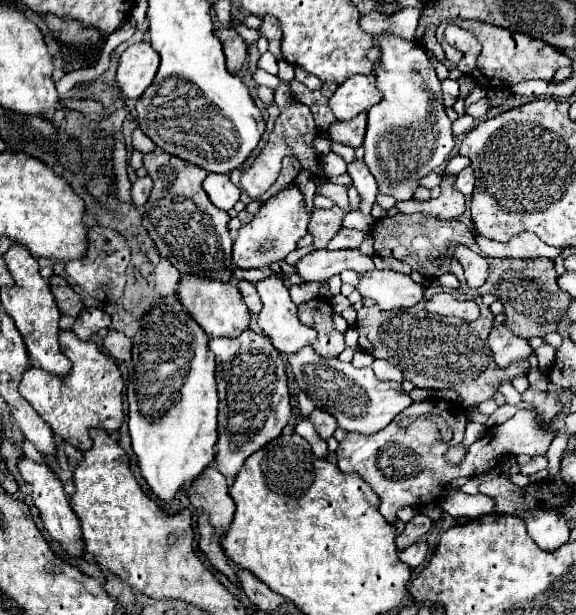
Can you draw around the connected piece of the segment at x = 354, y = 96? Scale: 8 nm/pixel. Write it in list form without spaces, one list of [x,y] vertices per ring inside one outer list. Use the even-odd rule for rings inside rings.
[[[353,75],[337,87],[329,99],[329,107],[337,119],[353,119],[361,111],[369,111],[381,101],[381,91],[375,85],[375,75]]]

